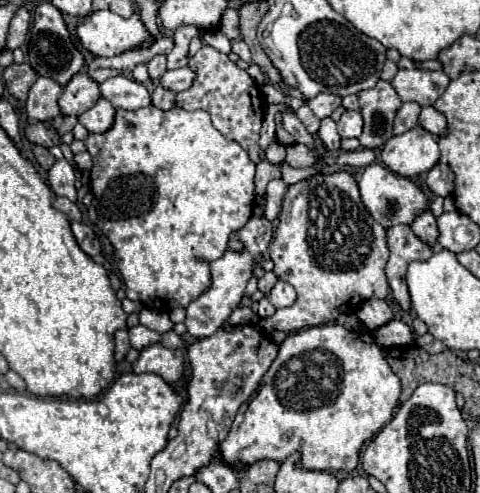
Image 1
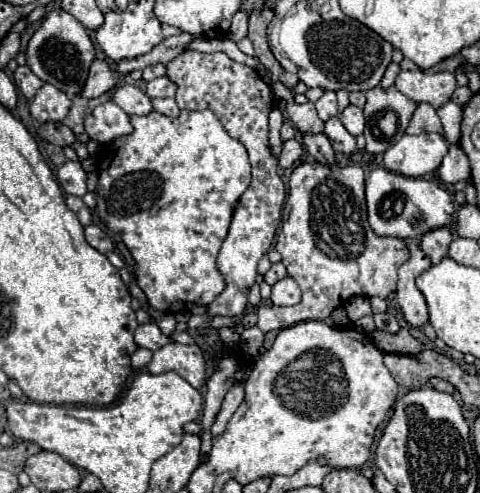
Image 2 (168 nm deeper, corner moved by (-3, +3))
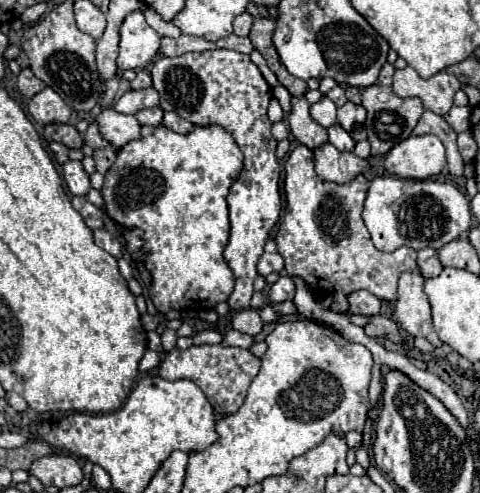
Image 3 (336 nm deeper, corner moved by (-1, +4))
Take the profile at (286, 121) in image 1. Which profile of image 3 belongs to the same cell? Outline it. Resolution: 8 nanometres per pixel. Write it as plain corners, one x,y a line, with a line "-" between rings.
329,142
315,148
313,156
315,156
315,172
331,182
349,182
357,174
363,174
369,166
363,158
357,158
353,152
339,152

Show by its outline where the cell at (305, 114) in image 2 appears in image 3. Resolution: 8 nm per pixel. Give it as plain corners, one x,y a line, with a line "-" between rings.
303,96
291,98
291,112
287,116
287,124
291,128
291,134
311,150
327,142
327,130
311,118
309,102

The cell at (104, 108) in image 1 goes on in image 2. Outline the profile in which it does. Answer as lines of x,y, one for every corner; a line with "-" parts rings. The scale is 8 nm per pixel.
107,101
107,103
95,107
87,115
85,131
91,139
97,139
101,143
109,143
111,139
131,135
133,127
131,127
129,115
117,103

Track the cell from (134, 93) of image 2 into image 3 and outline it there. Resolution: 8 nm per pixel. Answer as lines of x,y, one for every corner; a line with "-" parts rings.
155,106
155,108
145,108
145,110
139,110
139,112
135,114
135,118
137,118
139,124
157,126
157,124
161,124
161,120
163,120
163,110
161,110
159,106

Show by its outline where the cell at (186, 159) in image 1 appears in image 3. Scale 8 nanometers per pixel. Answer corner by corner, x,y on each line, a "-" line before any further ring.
159,124
159,126
141,126
141,138
137,140
131,140
127,142
119,154
117,154
117,160
113,162
113,166
109,168
109,172
105,174
105,184
101,188
101,194
103,194
103,202
105,202
105,214
119,226
129,226
129,228
139,228
143,232
143,254
141,254
141,262
143,266
147,268
147,272
151,274
151,286
149,286
149,296
155,304
155,308
159,312
169,312
169,310
179,310
179,312
193,312
193,310
211,310
215,304
223,302
231,290
233,290
233,274
231,270
225,266
225,260
223,260
223,248
229,240
229,212
227,212
227,200
225,196
229,194
229,188
231,184
239,178
243,170
243,154
239,150
239,146
235,144
235,140
231,138
231,134
217,126
217,124
211,124
211,126
195,126
189,134
177,134
173,132
171,128

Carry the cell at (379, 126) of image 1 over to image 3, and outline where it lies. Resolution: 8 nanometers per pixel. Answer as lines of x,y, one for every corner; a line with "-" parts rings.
373,84
363,90
363,108
367,110
367,140
371,144
371,156
387,154
397,142
403,142
411,136
419,116
423,114
423,104
419,98
399,98
393,88

